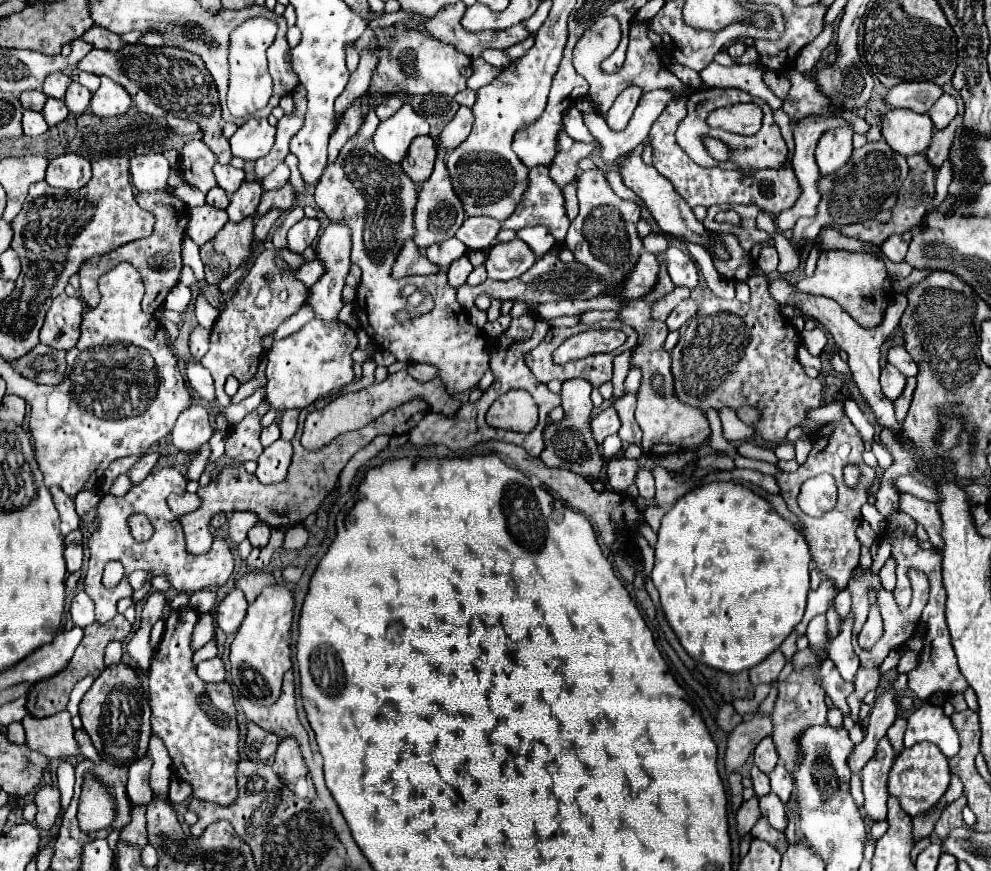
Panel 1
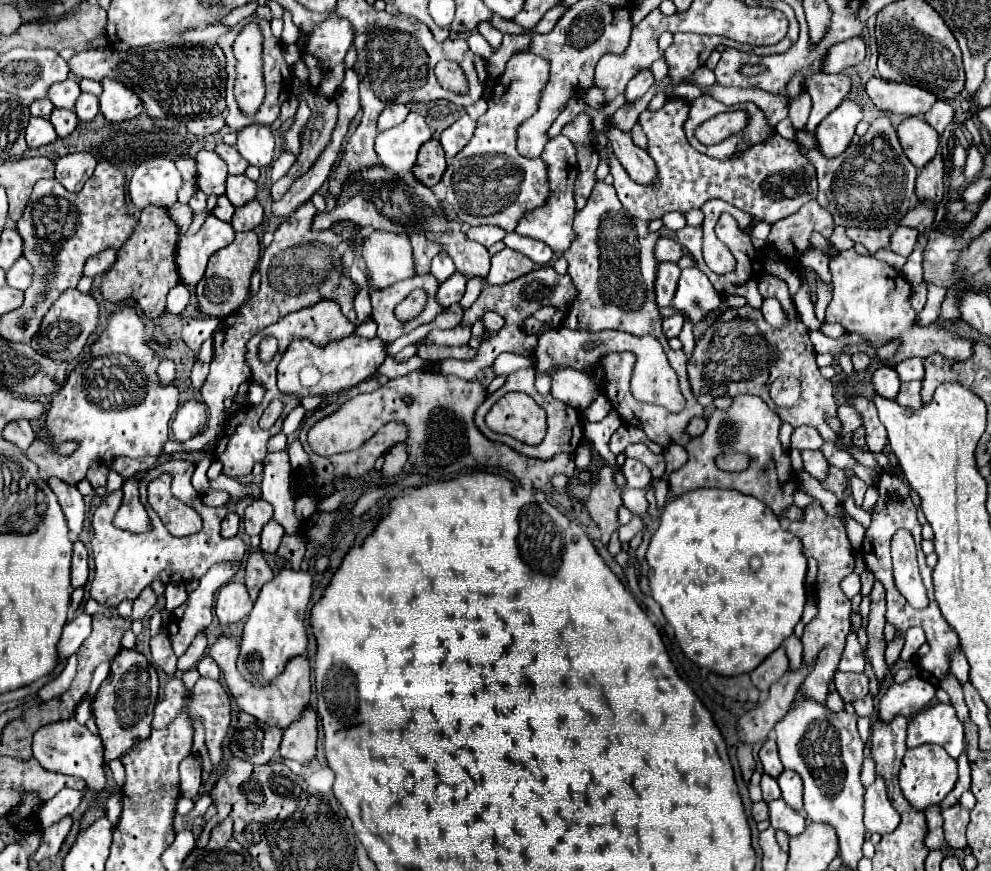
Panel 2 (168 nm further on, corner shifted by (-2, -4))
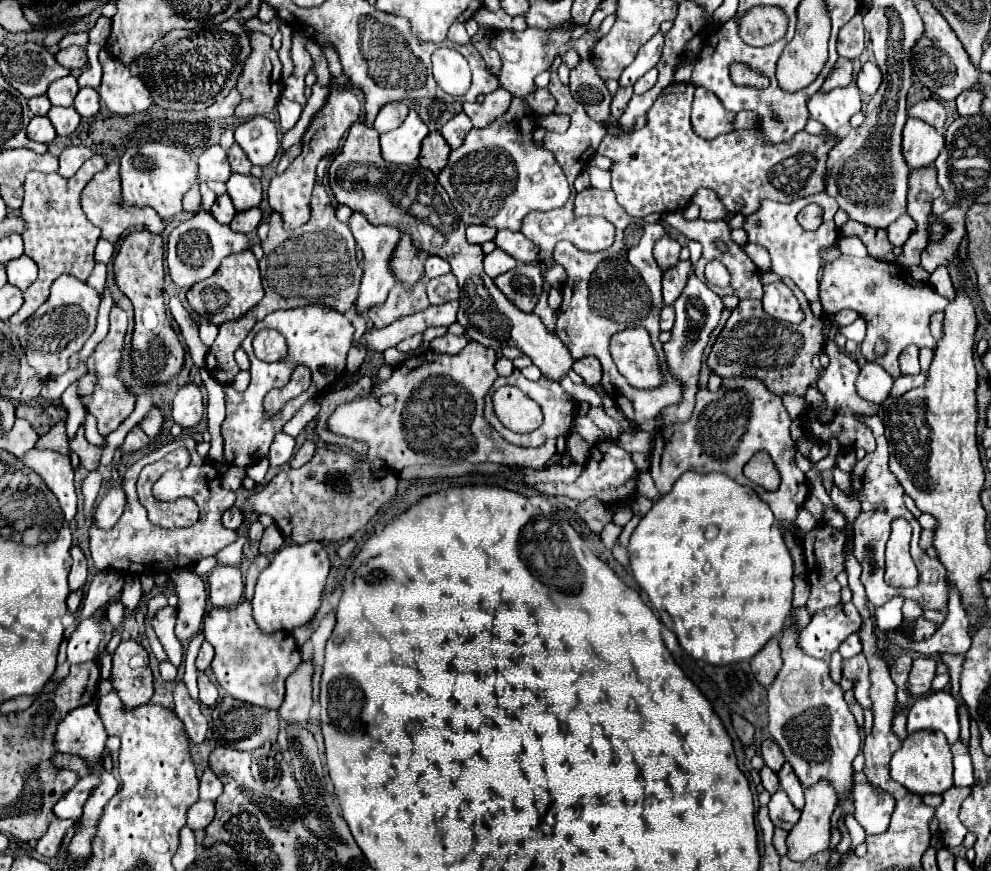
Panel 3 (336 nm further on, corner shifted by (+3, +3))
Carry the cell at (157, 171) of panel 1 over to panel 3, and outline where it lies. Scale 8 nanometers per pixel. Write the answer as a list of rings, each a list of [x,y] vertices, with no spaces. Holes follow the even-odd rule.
[[[143,143],[135,151],[127,151],[121,157],[121,191],[127,205],[153,207],[161,219],[171,221],[177,217],[181,207],[181,197],[193,183],[197,183],[197,159],[175,145],[163,143]]]

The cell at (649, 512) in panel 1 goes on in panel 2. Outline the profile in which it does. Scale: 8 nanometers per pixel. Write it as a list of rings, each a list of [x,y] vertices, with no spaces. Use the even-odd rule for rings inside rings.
[[[653,478],[652,483],[655,489],[655,498],[657,501],[657,507],[661,512],[661,508],[663,508],[666,504],[668,485],[667,482],[661,478]]]

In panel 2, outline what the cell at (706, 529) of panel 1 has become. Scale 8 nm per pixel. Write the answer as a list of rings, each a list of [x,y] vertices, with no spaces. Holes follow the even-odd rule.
[[[694,488],[666,504],[660,526],[650,538],[646,562],[652,598],[660,604],[666,622],[674,628],[682,652],[694,664],[720,676],[752,672],[766,656],[782,646],[802,618],[806,602],[806,558],[802,556],[800,540],[782,528],[766,504],[738,490]],[[754,556],[762,560],[760,570],[750,568]]]

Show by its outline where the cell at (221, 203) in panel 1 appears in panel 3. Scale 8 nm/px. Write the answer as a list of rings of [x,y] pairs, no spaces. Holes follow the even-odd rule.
[[[225,193],[225,195],[219,195],[219,197],[217,197],[217,201],[215,201],[213,207],[211,207],[211,213],[213,213],[213,217],[215,217],[217,221],[229,225],[229,221],[233,219],[233,215],[235,215],[237,211],[235,211],[235,207],[233,207],[233,203],[231,203],[231,197]]]

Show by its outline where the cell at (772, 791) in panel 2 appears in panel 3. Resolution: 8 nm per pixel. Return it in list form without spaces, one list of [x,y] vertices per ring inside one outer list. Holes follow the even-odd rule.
[[[763,767],[763,769],[759,771],[759,775],[761,775],[761,783],[763,783],[763,787],[765,787],[769,793],[775,793],[775,791],[779,789],[777,775],[775,775],[769,767]]]

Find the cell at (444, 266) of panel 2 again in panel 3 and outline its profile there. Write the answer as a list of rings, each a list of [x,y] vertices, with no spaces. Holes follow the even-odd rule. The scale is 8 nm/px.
[[[429,255],[427,263],[425,263],[425,275],[427,275],[429,279],[439,277],[439,275],[445,275],[445,273],[449,273],[449,271],[451,271],[451,267],[449,267],[441,257]]]

